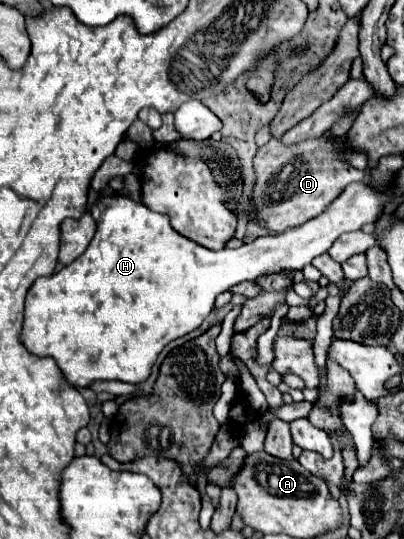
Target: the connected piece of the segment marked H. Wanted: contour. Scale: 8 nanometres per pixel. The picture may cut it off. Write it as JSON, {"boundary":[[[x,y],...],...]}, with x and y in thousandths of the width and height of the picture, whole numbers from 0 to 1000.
{"boundary":[[[901,336],[866,340],[787,403],[733,425],[639,440],[589,462],[525,466],[436,432],[421,421],[416,403],[366,391],[356,377],[287,358],[252,362],[223,391],[243,410],[243,429],[218,462],[139,510],[104,514],[74,532],[50,633],[79,659],[129,662],[163,711],[178,718],[223,718],[233,707],[356,711],[371,699],[396,651],[421,633],[495,607],[510,584],[530,573],[530,558],[545,544],[599,521],[634,521],[658,510],[708,510],[767,492],[772,481],[807,469],[847,432],[886,429],[896,417],[921,414],[960,369],[955,358],[931,358],[931,351]]]}

